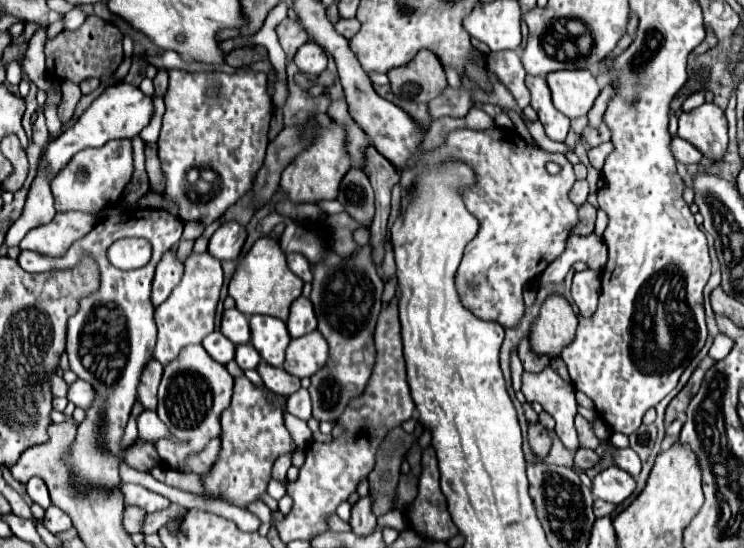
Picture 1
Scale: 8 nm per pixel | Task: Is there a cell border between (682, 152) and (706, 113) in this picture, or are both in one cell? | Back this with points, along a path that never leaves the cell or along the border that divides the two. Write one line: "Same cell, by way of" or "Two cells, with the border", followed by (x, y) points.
Two cells, with the border (677, 135), (679, 138), (686, 140), (689, 144), (692, 144), (695, 148), (697, 148), (697, 150), (701, 152), (702, 157)

